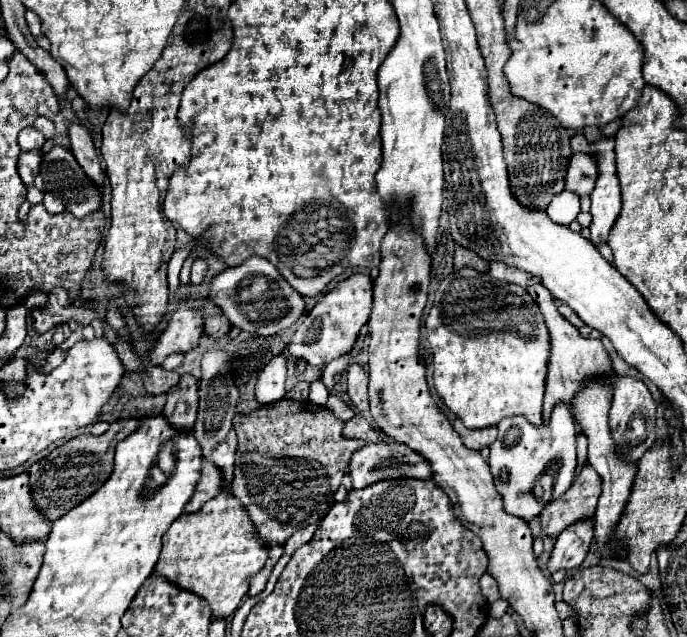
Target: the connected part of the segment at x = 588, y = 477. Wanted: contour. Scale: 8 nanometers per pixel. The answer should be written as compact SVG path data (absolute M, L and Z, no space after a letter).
M585 466L571 488L557 502L545 506L545 510L539 514L543 532L551 538L557 538L567 526L593 518L599 494L601 478L591 466Z

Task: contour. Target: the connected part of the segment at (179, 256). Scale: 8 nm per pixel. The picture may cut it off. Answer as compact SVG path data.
M181 248L181 250L175 250L171 262L169 262L169 290L171 294L175 294L179 290L179 272L181 272L181 266L185 262L185 258L189 256L189 248Z

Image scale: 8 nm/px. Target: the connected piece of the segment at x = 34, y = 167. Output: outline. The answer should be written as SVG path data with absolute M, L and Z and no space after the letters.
M31 150L31 152L21 152L19 160L17 160L17 172L21 176L21 180L25 182L25 186L31 186L37 172L41 166L41 152Z

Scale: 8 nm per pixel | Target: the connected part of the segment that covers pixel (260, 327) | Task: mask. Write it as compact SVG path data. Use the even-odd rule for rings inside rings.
M249 256L243 264L217 274L209 284L209 296L233 326L261 336L273 336L291 328L307 312L305 298L285 282L267 258L261 256Z

